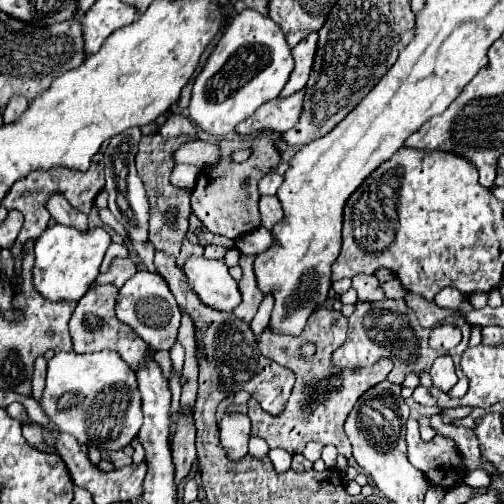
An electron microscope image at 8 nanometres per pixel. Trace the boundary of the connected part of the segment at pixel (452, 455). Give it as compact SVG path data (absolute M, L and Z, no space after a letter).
M406 422L406 442L408 442L408 460L426 474L426 478L442 488L450 488L456 484L462 472L462 458L452 444L444 436L434 436L430 442L424 442L418 434L418 422Z

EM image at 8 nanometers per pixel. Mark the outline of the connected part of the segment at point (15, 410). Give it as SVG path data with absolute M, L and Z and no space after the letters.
M19 402L11 403L6 408L6 411L8 412L9 416L12 416L12 418L17 419L19 422L29 421L24 406Z

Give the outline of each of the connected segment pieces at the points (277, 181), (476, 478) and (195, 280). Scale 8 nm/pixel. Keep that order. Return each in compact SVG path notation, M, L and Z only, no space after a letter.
M276 172L266 174L266 176L260 180L260 184L258 184L260 194L276 194L276 190L282 186L282 180L284 180L284 176L280 176L280 174L276 174Z
M476 470L470 472L463 479L464 482L471 487L486 487L488 488L491 484L491 479L484 470Z
M192 256L184 264L184 272L202 304L220 312L232 312L242 302L238 282L230 276L224 260Z

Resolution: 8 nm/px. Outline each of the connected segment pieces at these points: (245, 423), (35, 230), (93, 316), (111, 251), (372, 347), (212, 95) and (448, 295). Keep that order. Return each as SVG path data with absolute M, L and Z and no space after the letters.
M224 414L218 422L218 436L220 444L226 452L226 458L238 462L242 456L248 454L248 440L250 440L250 420L246 414Z
M100 152L94 156L94 160L92 160L92 164L90 164L90 168L88 168L86 172L74 172L74 168L50 168L50 172L30 172L30 176L26 176L26 180L14 182L14 188L10 188L8 196L4 198L4 206L6 206L8 210L14 208L14 210L20 210L20 212L24 214L24 226L22 226L22 230L20 230L20 234L18 234L18 240L16 240L14 246L10 248L12 254L14 254L16 272L18 272L18 284L16 284L14 292L20 290L20 282L22 282L22 278L20 278L20 266L22 266L20 248L22 248L22 244L24 244L26 240L36 240L36 238L44 232L44 228L46 228L46 224L48 224L48 220L50 220L50 214L48 214L48 210L44 208L46 198L48 198L52 192L60 192L60 194L64 194L64 198L72 204L72 208L78 208L80 212L88 214L88 208L92 206L94 196L96 196L102 188L104 188L104 164L102 164L102 154L100 154Z
M114 284L90 288L82 296L82 300L78 300L78 306L70 318L70 336L74 342L74 352L114 350L132 370L138 370L138 366L146 364L146 360L150 360L156 350L150 348L128 324L122 324L116 318L116 312L114 312L116 300L118 300L118 288Z
M124 238L124 242L114 242L114 244L110 244L110 248L108 248L108 252L106 252L106 258L104 258L104 262L102 262L100 274L104 274L104 272L110 268L112 260L116 260L116 258L128 258L128 246L126 246L126 242L128 242L128 238Z
M382 300L382 302L358 302L354 314L350 316L350 324L348 324L348 338L346 344L342 344L342 348L338 348L332 356L332 364L338 368L360 368L364 364L374 364L378 358L386 356L394 362L394 372L388 376L390 382L394 384L402 384L404 376L408 372L422 372L428 370L432 360L440 354L450 354L454 358L456 364L456 372L458 372L458 382L449 392L450 397L458 398L464 396L468 390L468 380L464 378L462 370L458 368L460 364L460 356L462 352L468 348L468 338L470 338L470 324L462 322L462 320L454 320L454 326L458 326L462 330L462 342L448 350L448 352L440 352L440 350L432 350L428 346L428 336L430 336L430 328L422 328L414 316L414 312L404 304L404 300Z
M244 10L226 28L218 46L204 64L204 70L194 80L192 100L188 106L190 116L202 130L222 138L242 120L252 116L260 104L278 98L292 68L292 52L278 24L256 10Z
M444 288L436 298L434 302L442 308L450 308L450 310L460 310L460 312L470 312L472 306L468 302L468 298L464 294L460 294L458 290L454 288Z

